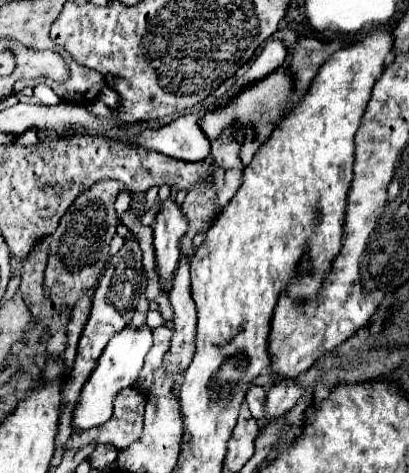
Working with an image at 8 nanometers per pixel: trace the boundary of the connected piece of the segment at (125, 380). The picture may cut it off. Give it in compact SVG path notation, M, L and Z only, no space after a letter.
M127 328L109 340L101 358L97 360L93 374L89 376L89 380L85 382L85 386L81 390L77 406L73 408L73 418L71 418L73 430L95 428L113 416L113 398L121 390L135 384L135 380L143 368L143 358L151 350L151 346L153 346L153 336L151 336L149 328L147 330L129 330Z

